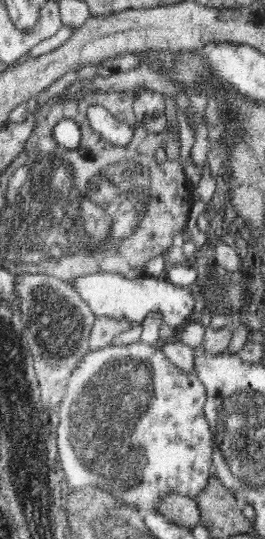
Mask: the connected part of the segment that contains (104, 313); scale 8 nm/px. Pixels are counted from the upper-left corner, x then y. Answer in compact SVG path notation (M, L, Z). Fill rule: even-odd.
M180 263L165 271L164 275L163 279L147 276L128 279L124 275L102 271L101 274L88 274L74 279L70 284L97 318L128 320L134 327L146 322L146 318L152 314L161 314L164 325L178 329L186 326L194 314L195 296L189 286L196 282L198 273Z

